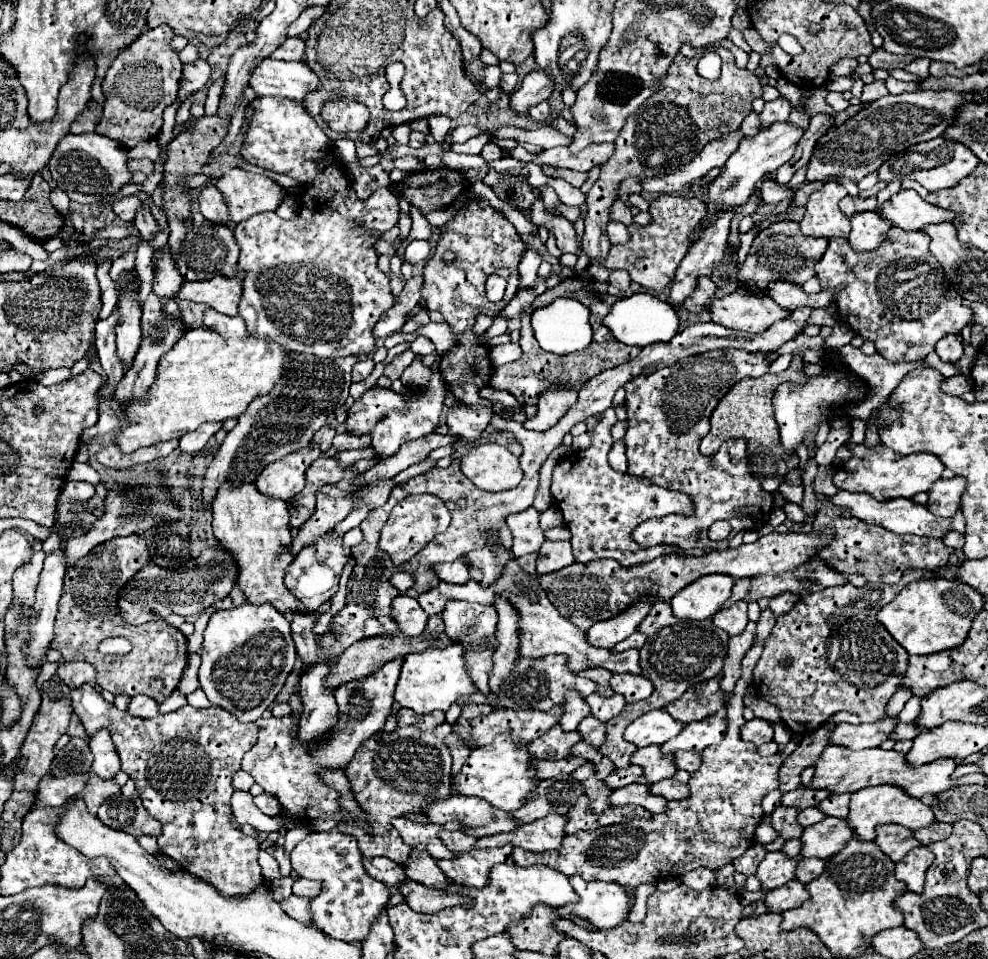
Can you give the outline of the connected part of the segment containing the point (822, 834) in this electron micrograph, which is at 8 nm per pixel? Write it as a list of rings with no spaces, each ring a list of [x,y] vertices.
[[[825,817],[821,823],[811,825],[803,831],[801,855],[829,859],[831,855],[839,853],[853,837],[855,829],[851,829],[847,819]]]

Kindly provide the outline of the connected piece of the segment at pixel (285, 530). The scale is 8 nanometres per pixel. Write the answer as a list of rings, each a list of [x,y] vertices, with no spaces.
[[[225,481],[215,499],[213,499],[213,533],[219,539],[219,543],[229,549],[239,565],[239,587],[243,589],[243,593],[247,595],[249,603],[261,605],[265,601],[269,601],[271,605],[275,605],[277,611],[287,613],[287,611],[305,611],[303,603],[299,603],[299,599],[285,587],[283,577],[287,573],[289,563],[293,561],[291,555],[287,555],[285,547],[291,543],[291,535],[289,535],[289,509],[287,503],[281,499],[273,499],[263,495],[255,483],[233,483],[233,481]]]

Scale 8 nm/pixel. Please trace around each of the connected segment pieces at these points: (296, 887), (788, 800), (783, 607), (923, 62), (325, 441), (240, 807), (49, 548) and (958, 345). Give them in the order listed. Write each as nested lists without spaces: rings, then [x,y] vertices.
[[[299,877],[295,883],[293,883],[293,895],[307,897],[307,899],[311,899],[311,897],[319,895],[319,889],[321,889],[321,885],[317,885],[317,881],[301,879],[301,877]]]
[[[799,785],[793,791],[783,793],[781,803],[783,805],[795,805],[797,809],[807,809],[807,807],[817,807],[823,799],[831,795],[829,789],[807,789],[807,785]]]
[[[783,593],[783,595],[779,595],[779,597],[773,597],[773,599],[769,601],[769,605],[771,605],[779,615],[783,615],[783,613],[787,613],[787,611],[795,605],[797,599],[799,599],[799,595],[795,595],[795,593]]]
[[[915,59],[915,61],[911,61],[907,67],[905,67],[905,71],[907,73],[913,73],[913,75],[917,75],[917,77],[927,77],[929,75],[929,59]]]
[[[325,425],[315,437],[313,437],[313,441],[321,447],[321,451],[323,453],[327,453],[333,445],[331,445],[331,439],[333,439],[333,435],[335,435],[335,429],[331,427],[331,425]]]
[[[235,791],[231,797],[231,807],[233,807],[233,813],[237,817],[237,823],[241,823],[241,825],[249,823],[253,829],[259,829],[265,833],[279,831],[279,827],[285,827],[283,817],[279,817],[279,815],[269,817],[269,815],[261,813],[255,807],[253,795],[249,791]]]
[[[56,521],[54,526],[52,527],[51,535],[43,542],[42,549],[43,551],[45,551],[46,555],[49,555],[49,553],[56,551],[60,547],[60,537],[58,535],[58,528],[59,524]]]
[[[945,335],[943,339],[939,339],[935,353],[941,357],[941,361],[945,363],[955,363],[961,355],[963,355],[963,341],[961,335]]]

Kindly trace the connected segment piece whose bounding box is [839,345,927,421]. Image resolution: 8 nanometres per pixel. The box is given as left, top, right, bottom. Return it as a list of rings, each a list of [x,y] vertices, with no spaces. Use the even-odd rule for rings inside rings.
[[[853,345],[841,347],[839,355],[841,355],[843,363],[851,371],[859,373],[859,377],[865,379],[873,387],[873,391],[875,391],[875,397],[865,399],[859,407],[853,407],[853,409],[847,411],[851,417],[865,419],[865,421],[869,419],[869,415],[873,413],[873,409],[877,409],[881,403],[887,401],[891,389],[895,389],[895,385],[901,383],[901,379],[907,375],[907,371],[913,371],[917,365],[919,367],[927,367],[925,361],[891,363],[891,361],[888,361],[885,357],[881,357],[877,352],[875,355],[863,355],[861,349],[857,349]]]

